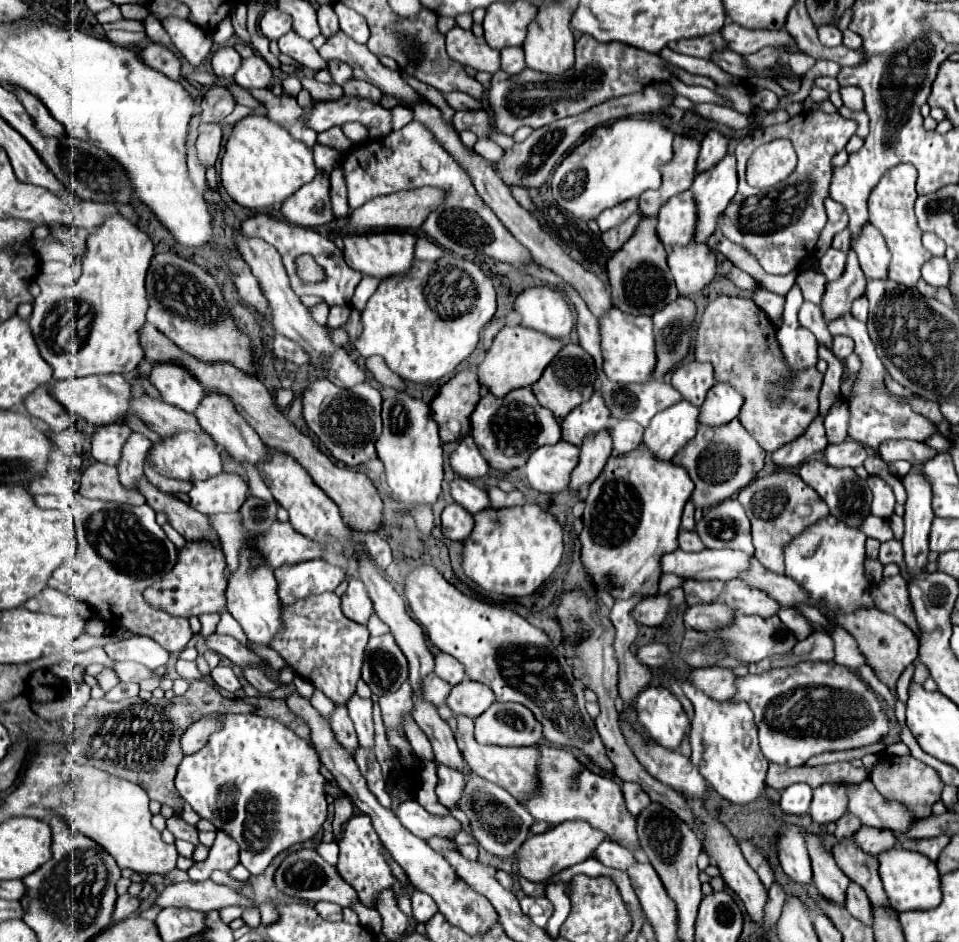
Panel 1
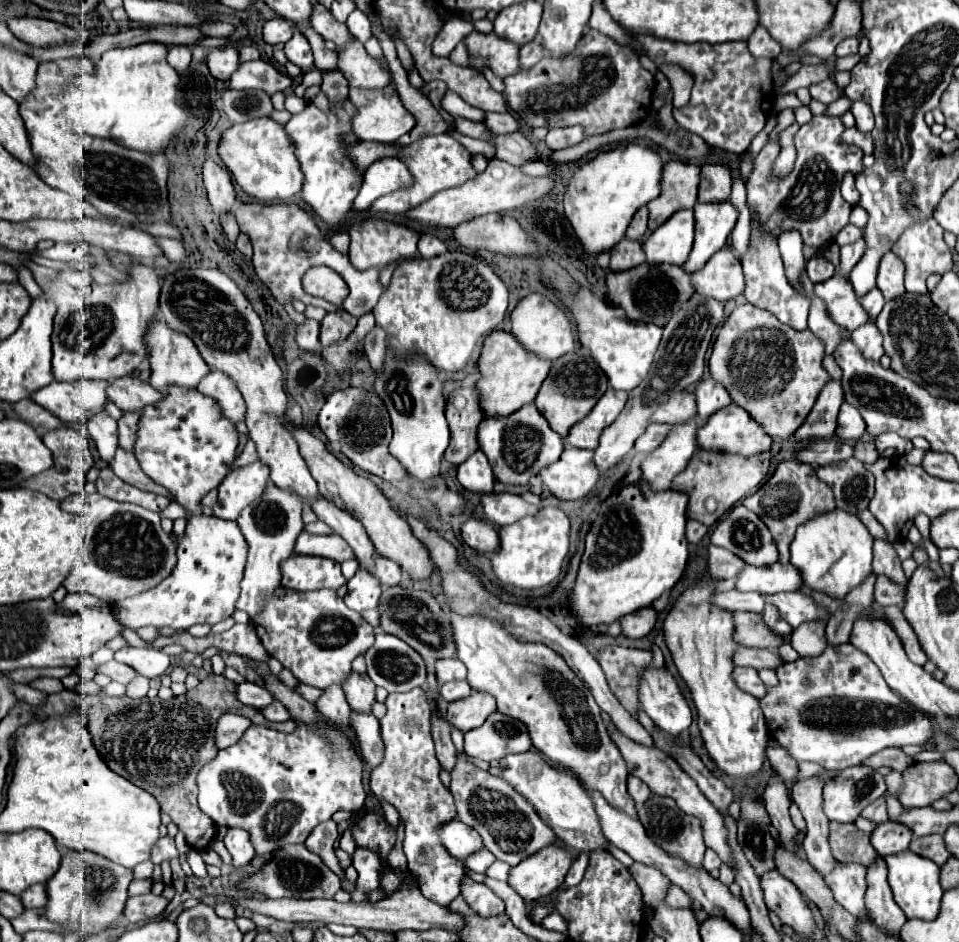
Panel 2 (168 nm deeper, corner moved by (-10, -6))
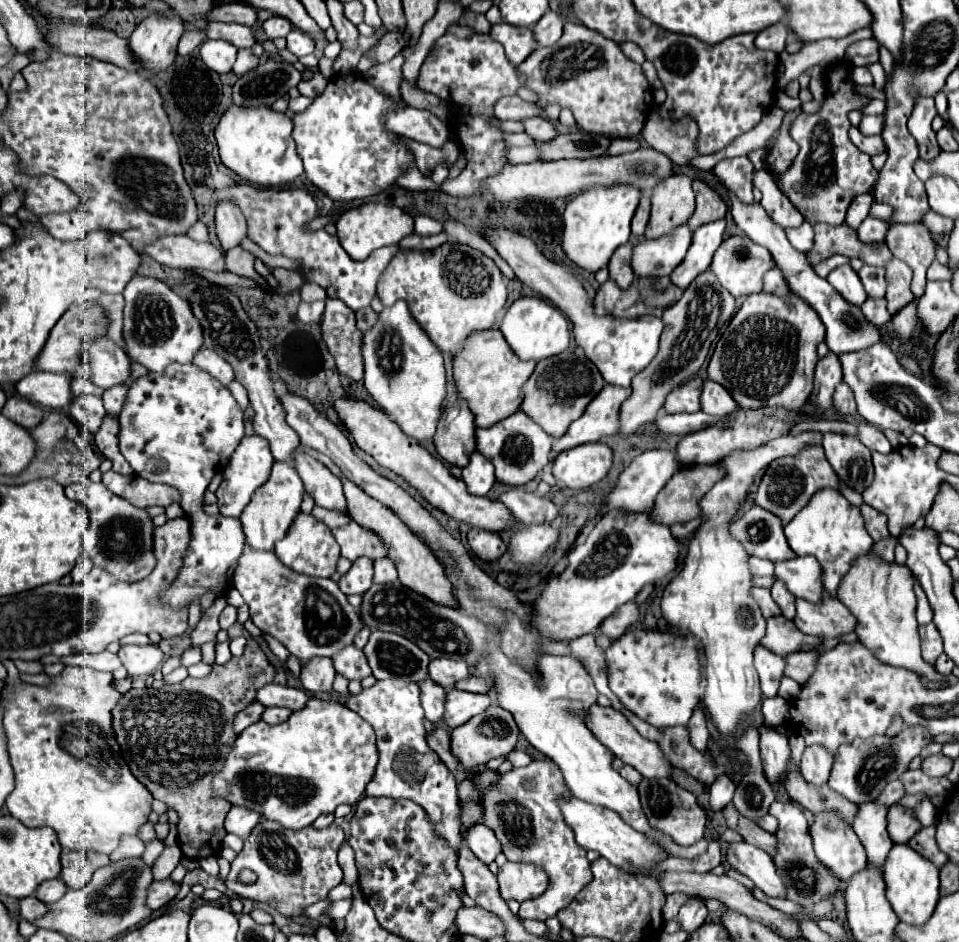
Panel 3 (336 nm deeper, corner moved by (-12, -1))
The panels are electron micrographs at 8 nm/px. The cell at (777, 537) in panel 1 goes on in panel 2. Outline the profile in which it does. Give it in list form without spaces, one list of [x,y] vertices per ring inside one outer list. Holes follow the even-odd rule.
[[[783,460],[777,464],[773,476],[753,496],[747,496],[743,500],[743,506],[753,510],[767,524],[767,528],[771,530],[771,534],[777,542],[779,554],[781,554],[779,562],[787,562],[789,560],[789,544],[793,540],[795,528],[801,526],[803,522],[811,520],[817,514],[833,510],[835,498],[833,498],[831,488],[817,478],[815,468],[811,464],[801,464],[795,460]]]

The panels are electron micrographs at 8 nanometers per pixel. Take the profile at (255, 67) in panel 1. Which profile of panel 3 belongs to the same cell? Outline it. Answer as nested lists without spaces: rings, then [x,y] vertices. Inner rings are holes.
[[[239,49],[237,61],[235,61],[235,65],[233,65],[233,73],[235,73],[237,77],[241,77],[241,75],[245,75],[245,73],[249,73],[251,69],[257,69],[257,67],[259,67],[259,57],[255,57],[255,55],[251,53],[251,49]]]

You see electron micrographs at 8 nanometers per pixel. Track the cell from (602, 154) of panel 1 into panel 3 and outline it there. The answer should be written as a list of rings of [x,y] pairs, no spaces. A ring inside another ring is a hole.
[[[627,183],[611,185],[611,187],[591,187],[585,193],[579,193],[567,203],[563,215],[563,251],[565,255],[587,271],[597,271],[605,267],[619,245],[625,245],[631,235],[631,217],[643,197],[639,187],[631,187]]]

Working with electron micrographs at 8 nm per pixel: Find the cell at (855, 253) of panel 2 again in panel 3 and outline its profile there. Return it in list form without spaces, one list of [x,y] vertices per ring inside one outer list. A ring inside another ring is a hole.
[[[867,217],[857,229],[857,237],[863,243],[881,243],[885,235],[887,235],[887,221],[881,221],[875,217]]]

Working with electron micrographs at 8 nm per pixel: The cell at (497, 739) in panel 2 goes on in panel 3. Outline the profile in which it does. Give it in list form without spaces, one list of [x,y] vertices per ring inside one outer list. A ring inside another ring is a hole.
[[[491,705],[483,713],[471,717],[471,721],[467,721],[465,725],[455,727],[451,731],[451,751],[459,757],[459,761],[465,767],[485,765],[493,757],[501,757],[501,755],[511,753],[517,745],[517,737],[519,737],[519,727],[513,721],[511,713],[507,713],[499,705]]]

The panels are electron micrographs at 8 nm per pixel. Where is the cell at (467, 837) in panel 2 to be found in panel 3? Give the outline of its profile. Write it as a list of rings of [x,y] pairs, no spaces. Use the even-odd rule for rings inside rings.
[[[475,823],[475,825],[467,827],[465,841],[467,841],[467,847],[473,851],[473,855],[477,859],[481,859],[485,865],[495,861],[495,857],[501,853],[501,845],[499,845],[497,837],[483,823]]]

